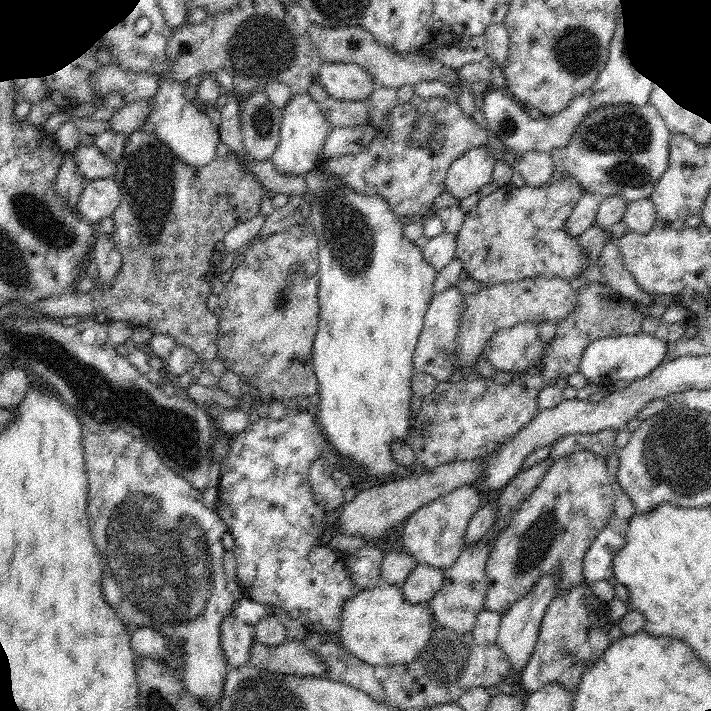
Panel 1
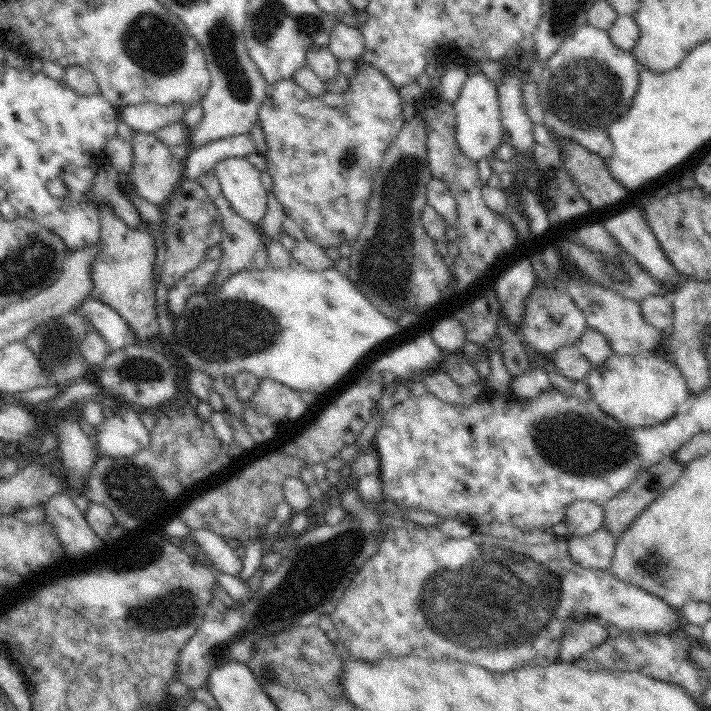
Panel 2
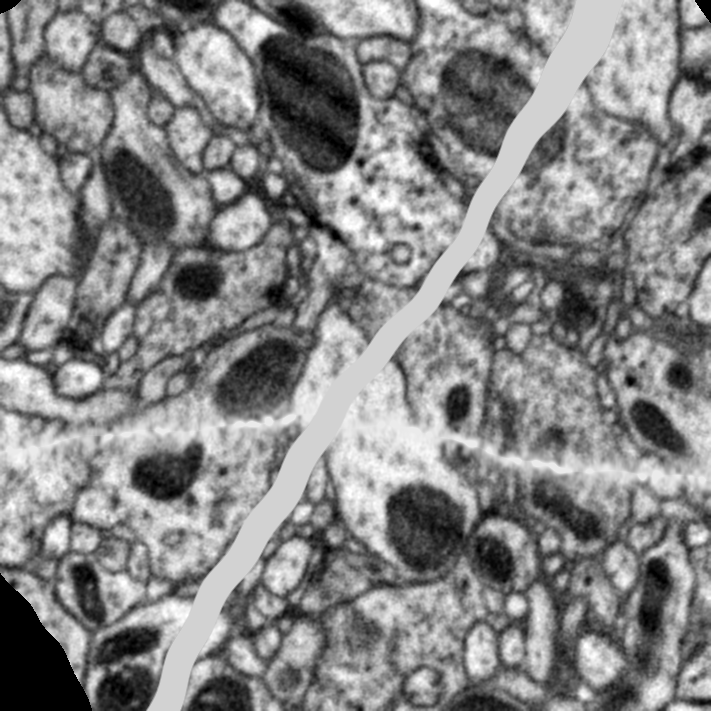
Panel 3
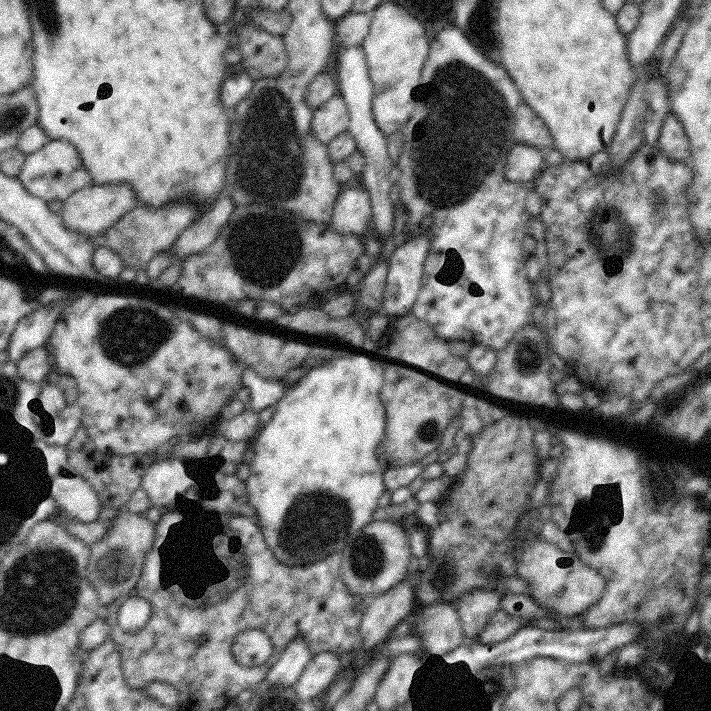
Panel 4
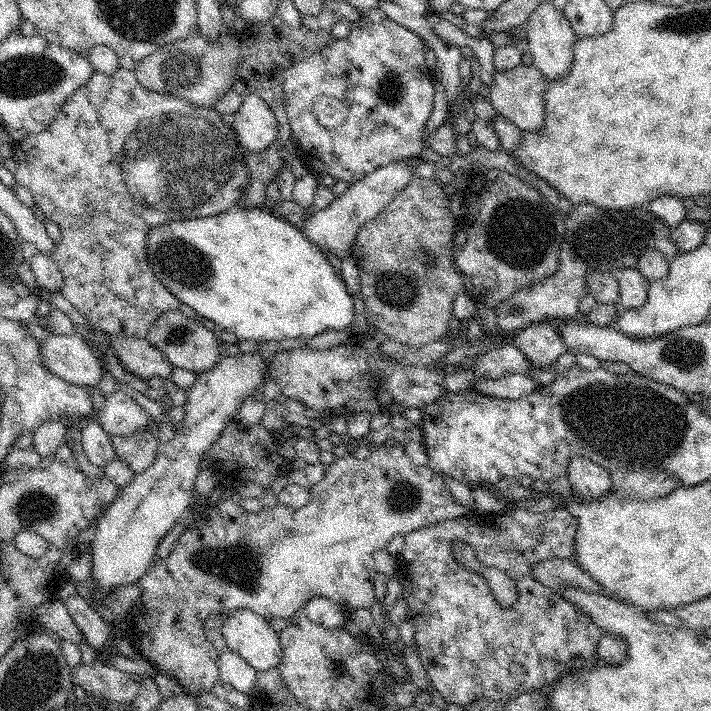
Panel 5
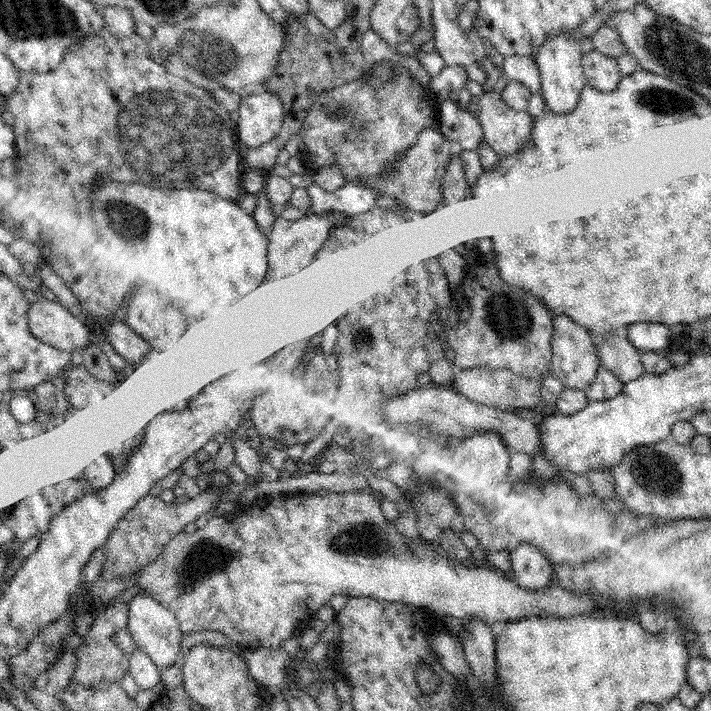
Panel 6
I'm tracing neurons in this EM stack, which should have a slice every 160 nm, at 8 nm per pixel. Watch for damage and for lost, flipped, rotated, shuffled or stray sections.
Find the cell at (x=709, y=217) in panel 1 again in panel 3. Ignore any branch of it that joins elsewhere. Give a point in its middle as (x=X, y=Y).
(x=55, y=542)

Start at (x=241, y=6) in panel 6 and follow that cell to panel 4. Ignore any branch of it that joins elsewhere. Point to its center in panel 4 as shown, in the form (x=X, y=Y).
(x=115, y=562)

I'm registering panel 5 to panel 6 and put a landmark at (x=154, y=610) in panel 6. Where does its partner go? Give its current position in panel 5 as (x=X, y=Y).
(x=232, y=600)

